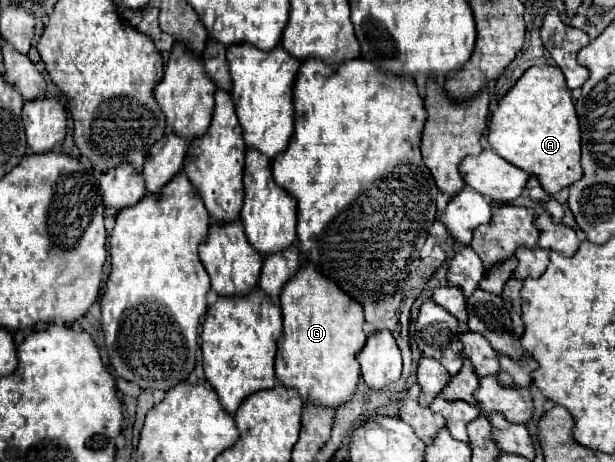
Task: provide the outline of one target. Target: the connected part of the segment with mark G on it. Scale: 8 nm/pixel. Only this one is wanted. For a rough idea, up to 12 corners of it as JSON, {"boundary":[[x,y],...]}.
{"boundary":[[305,264],[281,292],[281,386],[353,400],[363,308]]}

